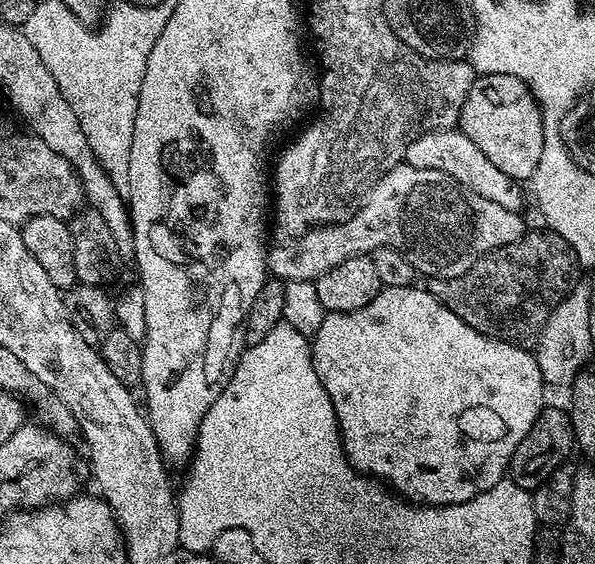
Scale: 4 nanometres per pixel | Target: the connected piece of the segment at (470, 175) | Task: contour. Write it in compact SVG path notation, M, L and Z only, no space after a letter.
M458 127L435 128L412 140L407 148L405 162L409 166L417 166L417 170L441 170L449 174L462 188L469 189L473 194L481 194L481 198L489 198L489 202L497 202L497 206L505 206L505 210L519 212L522 209L523 196L518 192L516 181L510 180L473 142L460 132Z

